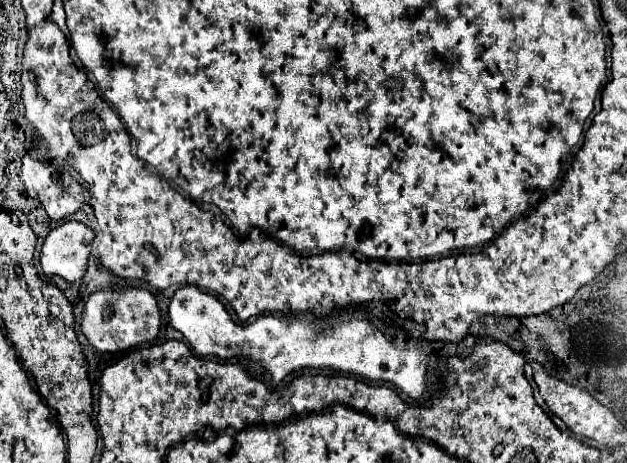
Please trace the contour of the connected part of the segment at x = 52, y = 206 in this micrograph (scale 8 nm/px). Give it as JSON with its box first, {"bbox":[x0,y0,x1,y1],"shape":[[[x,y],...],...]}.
{"bbox":[22,156,86,220],"shape":[[[30,156],[22,158],[22,182],[30,198],[36,198],[52,220],[80,210],[86,202],[86,188],[62,168],[54,170],[52,164],[38,162]]]}

